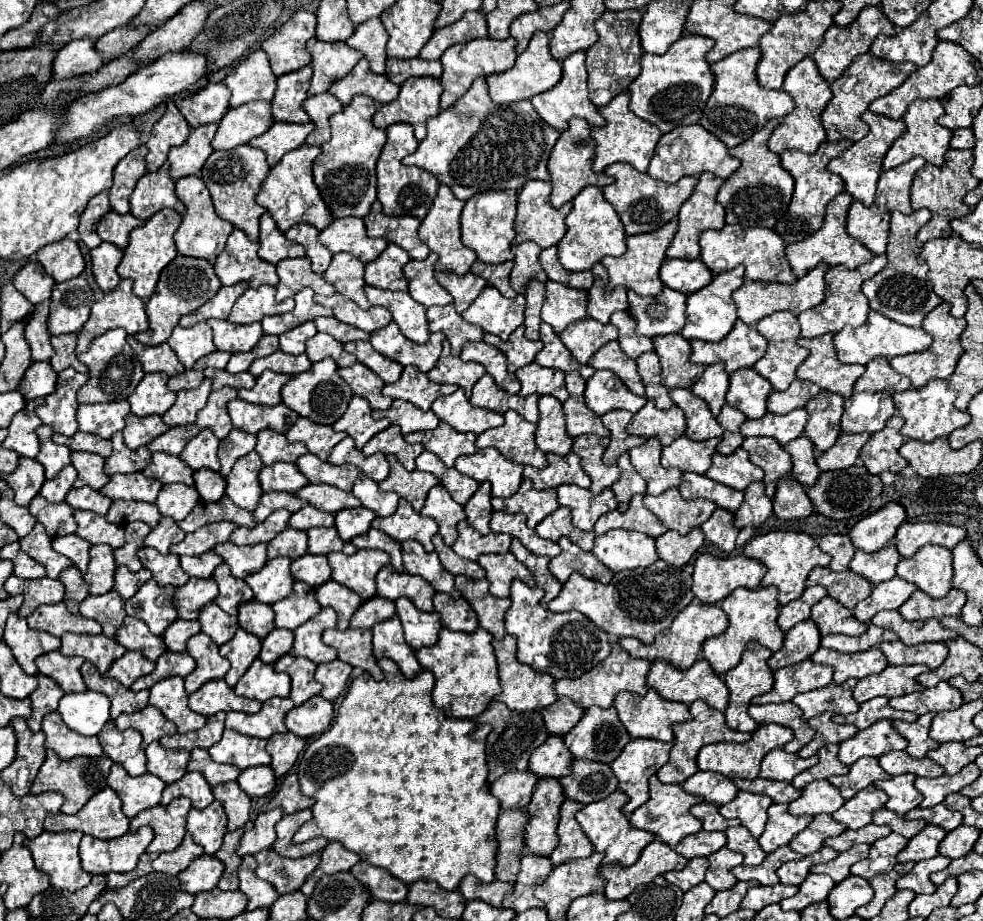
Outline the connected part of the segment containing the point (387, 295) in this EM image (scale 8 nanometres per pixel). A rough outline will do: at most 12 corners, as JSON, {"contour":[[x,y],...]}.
{"contour":[[366,286],[372,306],[392,312],[400,332],[428,340],[426,308],[408,292]]}

